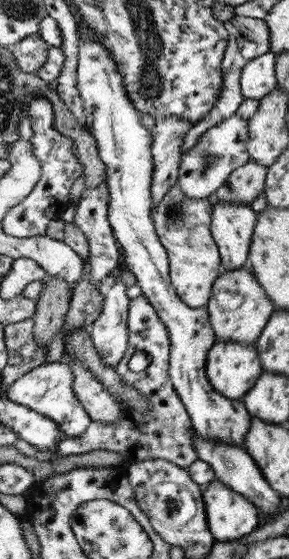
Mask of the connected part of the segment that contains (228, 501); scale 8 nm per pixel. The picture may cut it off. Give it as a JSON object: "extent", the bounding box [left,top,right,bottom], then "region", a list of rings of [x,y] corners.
{"extent":[204,480,257,541],"region":[[[214,480],[206,486],[204,501],[209,529],[216,541],[241,540],[257,530],[257,506],[225,483]]]}

